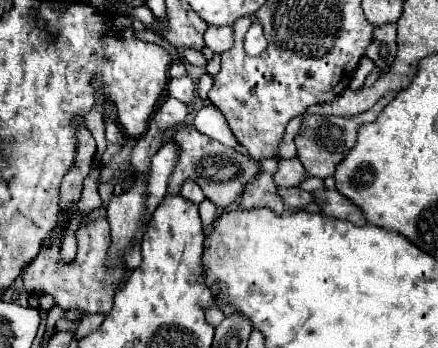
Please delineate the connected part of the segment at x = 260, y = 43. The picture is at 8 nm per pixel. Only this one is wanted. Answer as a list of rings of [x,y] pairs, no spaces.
[[[254,23],[254,25],[248,29],[248,33],[246,33],[246,53],[252,55],[252,57],[256,57],[256,55],[260,55],[266,47],[268,47],[268,41],[266,41],[264,35],[262,35],[262,27],[260,27],[258,23]]]

